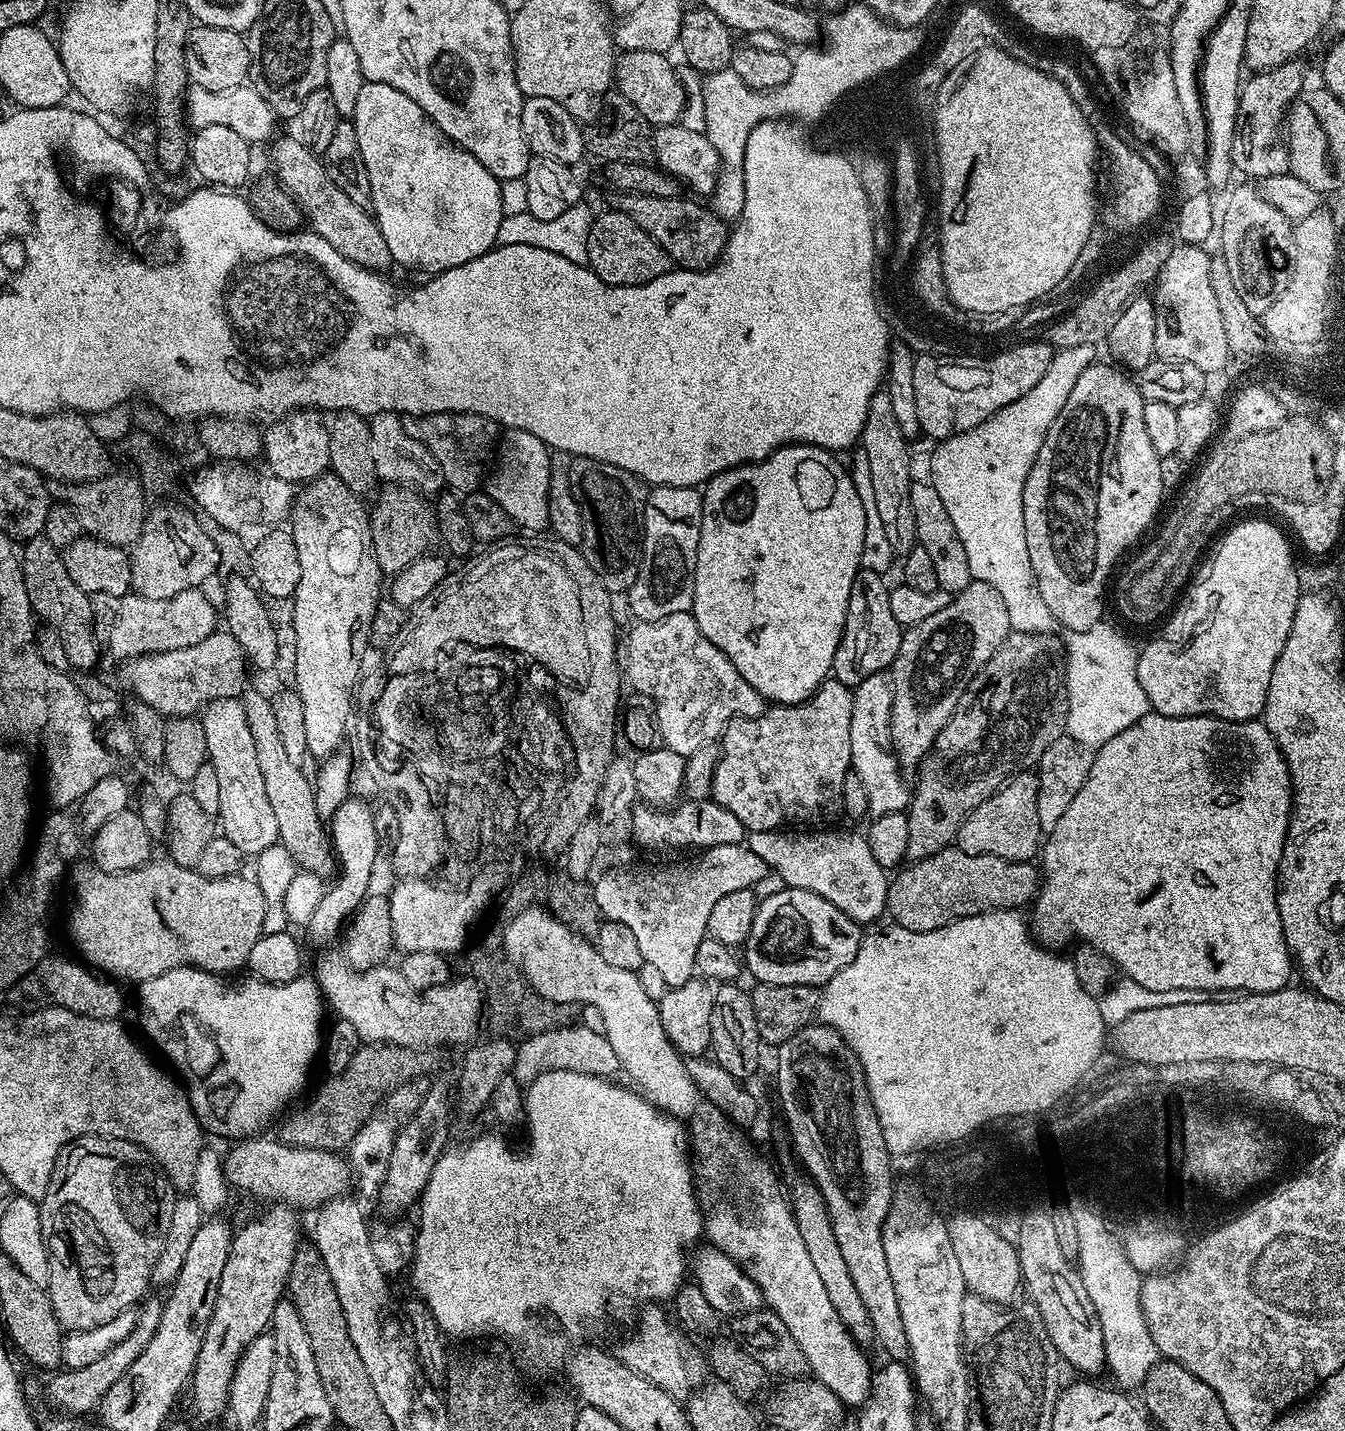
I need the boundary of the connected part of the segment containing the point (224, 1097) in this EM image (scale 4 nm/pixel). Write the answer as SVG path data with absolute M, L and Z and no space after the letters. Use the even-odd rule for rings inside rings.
M175 968L166 974L158 974L158 978L145 980L139 985L140 1024L144 1027L145 1034L168 1055L169 1062L177 1068L175 1071L178 1073L179 1079L186 1085L188 1098L192 1101L192 1108L196 1111L196 1116L200 1120L201 1129L205 1133L213 1132L216 1136L229 1136L229 1141L239 1142L245 1138L252 1138L263 1133L265 1131L264 1127L272 1119L275 1121L293 1103L291 1100L307 1086L308 1075L312 1072L312 1063L315 1060L317 1063L322 1052L320 1019L323 1018L324 1012L326 1013L326 1001L320 994L319 984L308 974L301 974L297 980L291 980L285 984L259 980L257 976L251 974L244 974L241 980L232 979L236 978L229 978L227 975L215 972L207 972L201 968Z

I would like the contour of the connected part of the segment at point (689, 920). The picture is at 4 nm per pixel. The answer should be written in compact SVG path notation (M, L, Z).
M747 843L719 844L693 856L696 856L693 860L668 864L665 868L612 868L602 873L594 883L594 896L601 917L630 926L630 931L638 937L638 946L642 946L645 963L659 970L669 989L681 988L697 975L696 955L700 944L709 935L708 923L714 914L714 906L718 906L726 894L752 888L766 873L762 858L754 854Z

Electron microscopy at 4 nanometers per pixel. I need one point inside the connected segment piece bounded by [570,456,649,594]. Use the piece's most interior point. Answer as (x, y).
(619, 496)

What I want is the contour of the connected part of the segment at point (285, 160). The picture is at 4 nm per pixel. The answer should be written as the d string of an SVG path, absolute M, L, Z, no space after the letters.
M291 134L279 136L271 141L272 149L268 152L272 159L272 168L280 179L279 187L296 201L303 219L312 223L309 224L311 231L326 238L326 242L330 242L330 246L334 246L338 254L364 268L388 270L384 268L393 267L390 246L386 246L386 238L382 238L382 230L376 225L376 217L371 211L365 205L363 208L357 197L342 190L332 181L323 159L317 153L302 146L302 142L298 142Z

